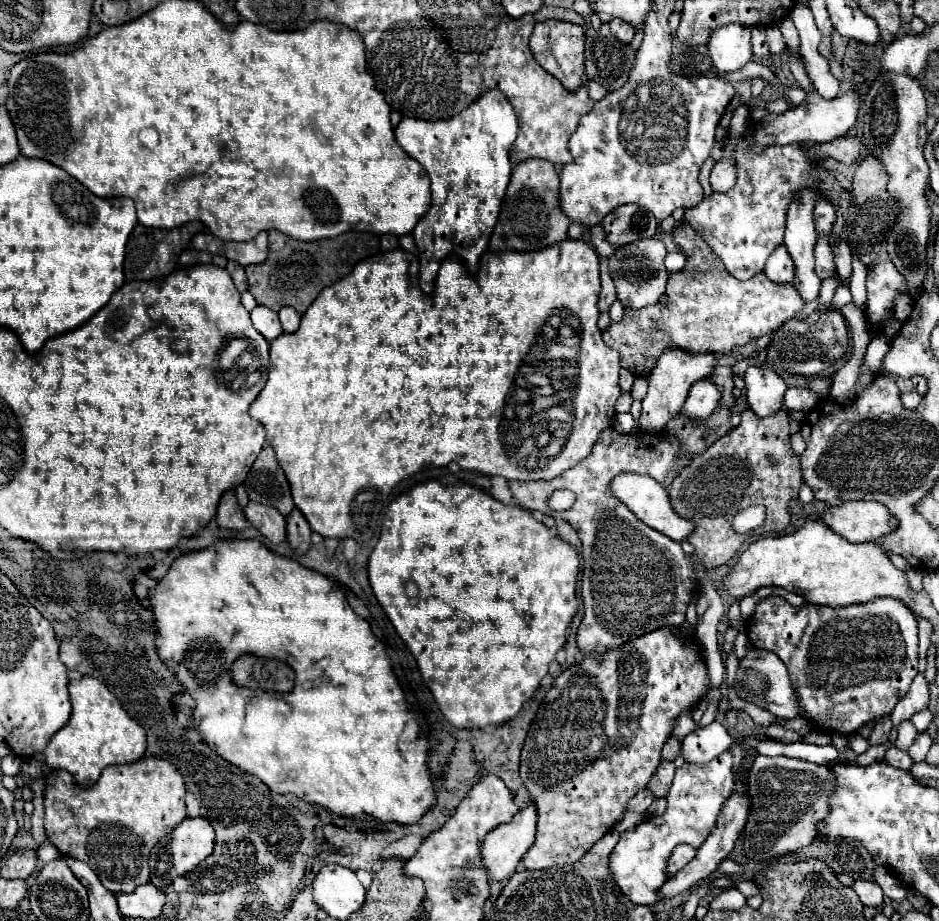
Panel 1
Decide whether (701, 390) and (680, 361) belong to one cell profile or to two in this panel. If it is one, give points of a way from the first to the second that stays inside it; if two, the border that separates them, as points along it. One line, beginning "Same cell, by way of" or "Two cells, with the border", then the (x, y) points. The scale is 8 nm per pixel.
Two cells, with the border (679, 414), (685, 400), (688, 398), (692, 385), (696, 381), (701, 381), (714, 373)

